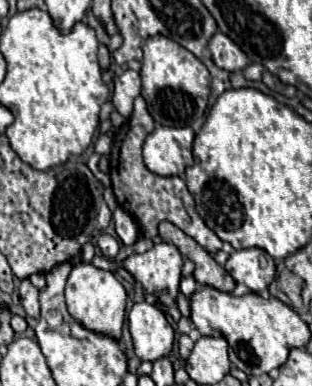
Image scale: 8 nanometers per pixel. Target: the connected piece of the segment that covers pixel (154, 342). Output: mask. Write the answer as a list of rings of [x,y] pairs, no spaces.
[[[146,301],[136,303],[128,315],[128,327],[134,351],[142,361],[156,361],[170,353],[174,329],[156,305]]]

